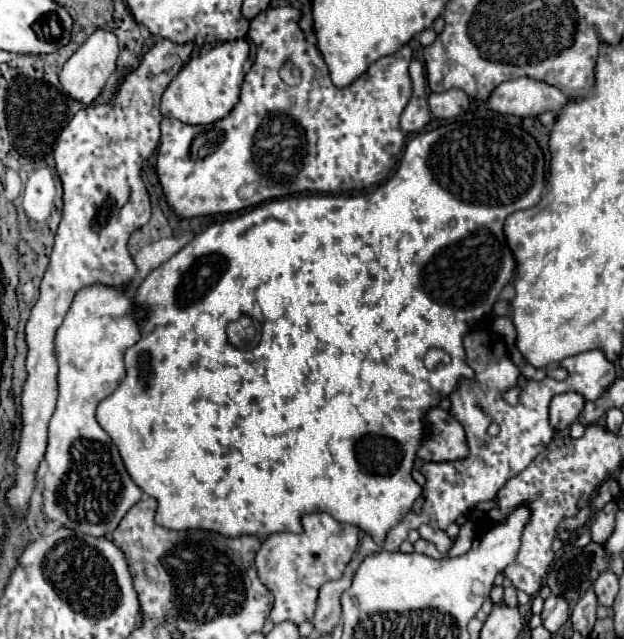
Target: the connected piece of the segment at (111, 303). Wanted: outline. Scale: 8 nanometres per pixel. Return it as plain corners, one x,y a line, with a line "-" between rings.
88,286
80,290
56,332
58,404
48,426
48,470
42,478
46,522
60,522
94,538
114,532
124,514
140,500
142,490
128,476
116,446
96,422
96,406
124,380
124,354
140,340
130,290

